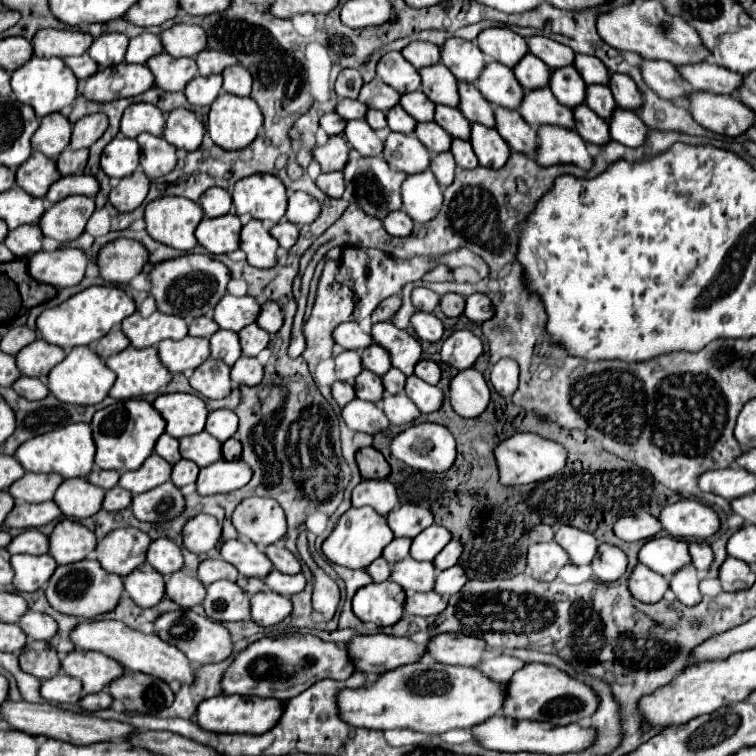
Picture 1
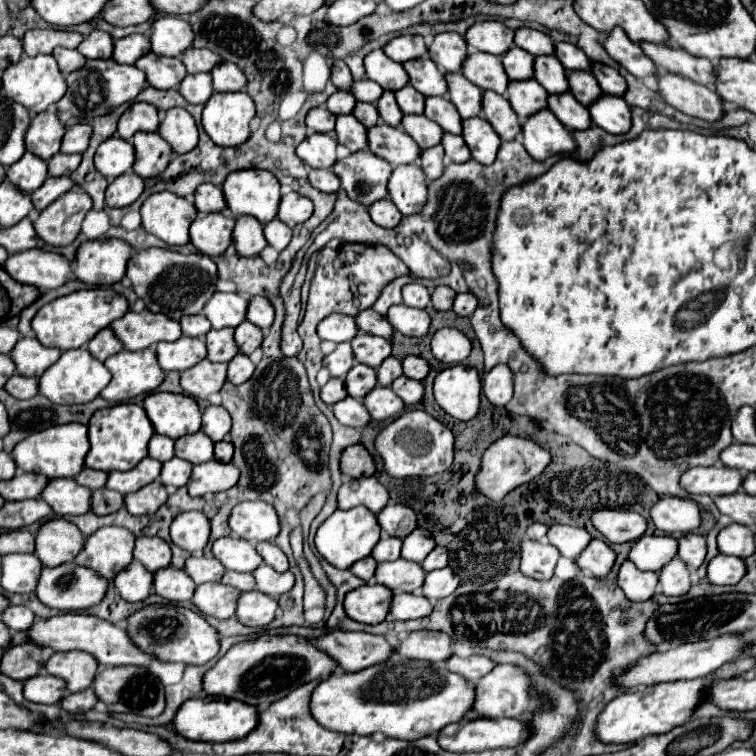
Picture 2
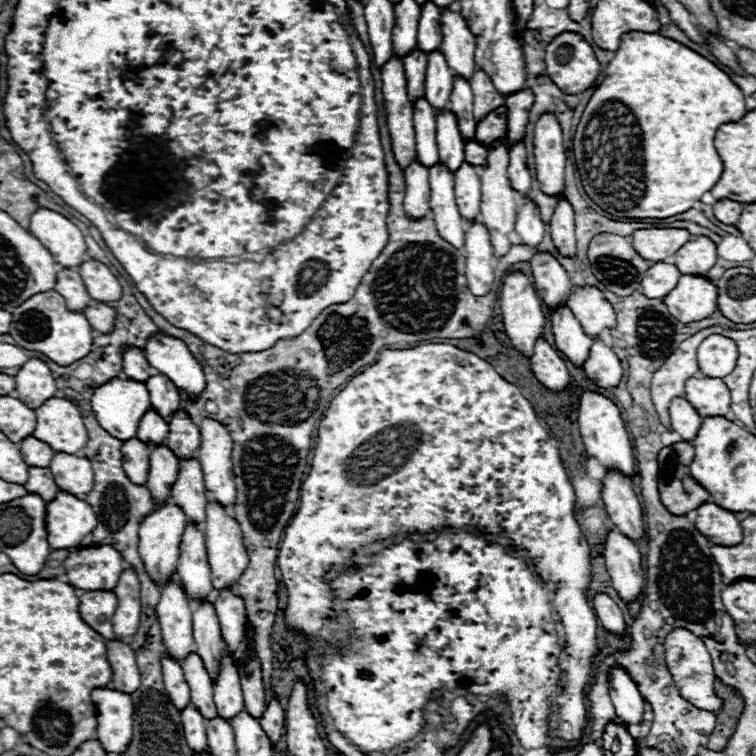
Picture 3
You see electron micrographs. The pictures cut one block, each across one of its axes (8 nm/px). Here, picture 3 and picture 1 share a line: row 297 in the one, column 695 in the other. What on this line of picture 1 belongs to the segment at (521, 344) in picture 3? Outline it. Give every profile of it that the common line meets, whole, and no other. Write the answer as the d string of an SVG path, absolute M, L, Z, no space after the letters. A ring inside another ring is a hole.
M678 500L662 508L662 528L674 538L706 540L720 528L718 514L698 500Z

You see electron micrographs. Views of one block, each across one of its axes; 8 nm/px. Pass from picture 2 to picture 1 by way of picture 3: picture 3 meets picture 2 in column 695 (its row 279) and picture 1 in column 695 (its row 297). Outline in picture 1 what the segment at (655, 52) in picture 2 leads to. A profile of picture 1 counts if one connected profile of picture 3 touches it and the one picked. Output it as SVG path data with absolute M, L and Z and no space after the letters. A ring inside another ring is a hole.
M696 62L676 66L678 74L694 90L712 90L716 94L734 94L742 84L742 76L712 62Z

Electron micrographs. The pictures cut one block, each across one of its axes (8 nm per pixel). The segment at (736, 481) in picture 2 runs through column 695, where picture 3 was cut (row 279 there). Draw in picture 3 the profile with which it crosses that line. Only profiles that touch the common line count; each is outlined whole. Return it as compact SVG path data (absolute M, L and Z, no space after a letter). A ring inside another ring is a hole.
M480 220L470 222L468 232L466 232L464 252L466 252L468 286L472 294L482 296L492 288L496 258L494 258L488 228Z

